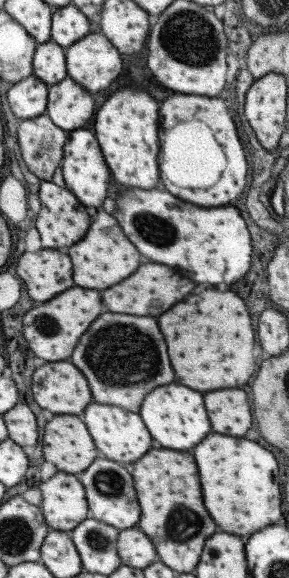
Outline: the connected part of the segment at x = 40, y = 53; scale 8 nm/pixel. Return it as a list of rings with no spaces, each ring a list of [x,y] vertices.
[[[49,40],[35,47],[32,60],[33,76],[49,88],[66,74],[64,48]]]

